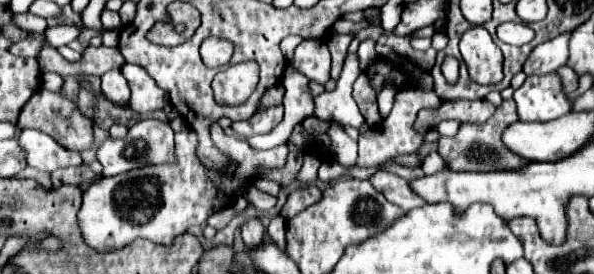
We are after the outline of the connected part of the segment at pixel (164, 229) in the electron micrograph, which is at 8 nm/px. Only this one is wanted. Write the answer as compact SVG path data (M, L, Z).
M214 122L210 126L210 138L214 146L228 158L228 166L222 170L204 168L196 156L198 136L192 128L184 128L176 134L176 160L172 164L144 166L116 174L112 178L100 176L84 192L82 208L78 212L80 228L86 242L94 250L122 248L136 238L146 238L156 244L170 244L176 236L188 232L192 226L204 224L224 204L232 206L238 196L256 180L260 170L276 170L286 164L288 146L276 146L272 150L252 150L246 140L224 134Z

